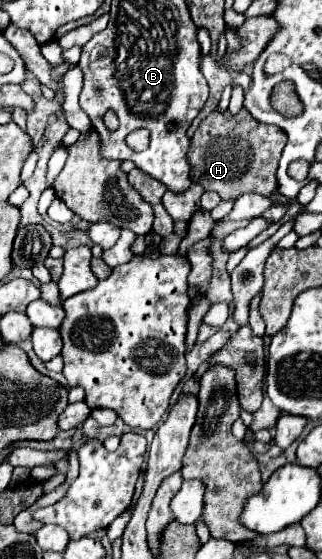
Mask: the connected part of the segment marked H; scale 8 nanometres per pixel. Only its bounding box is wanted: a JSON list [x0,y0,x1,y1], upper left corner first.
[191,109,287,199]

